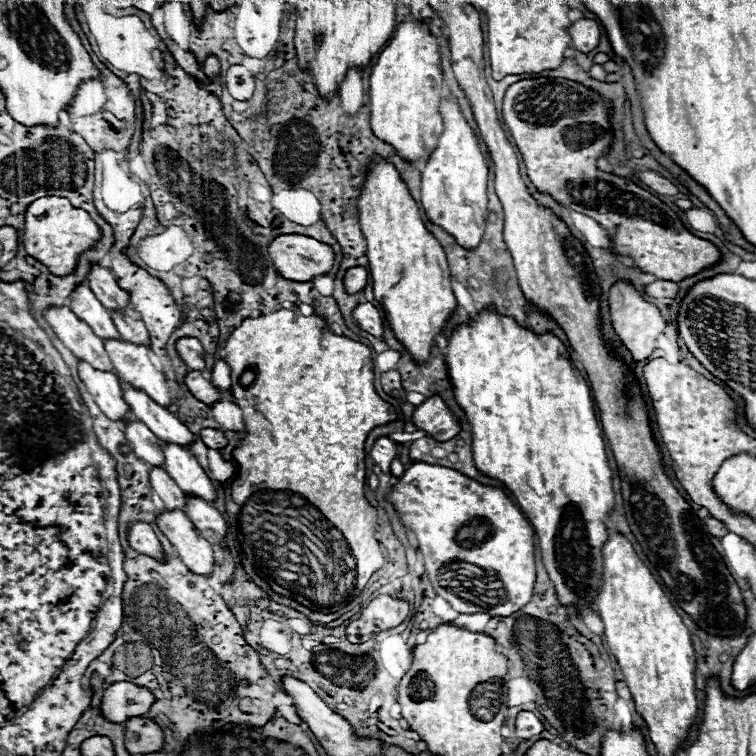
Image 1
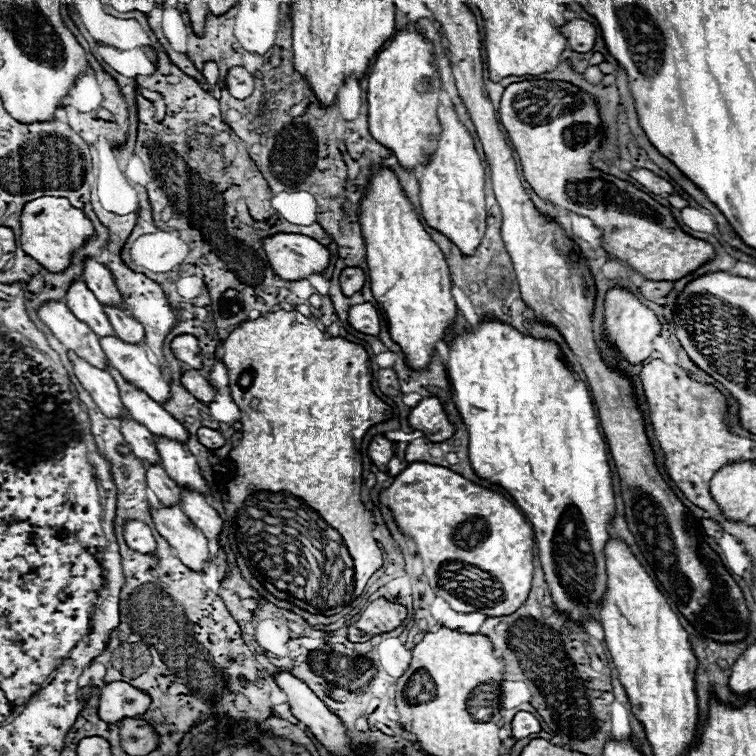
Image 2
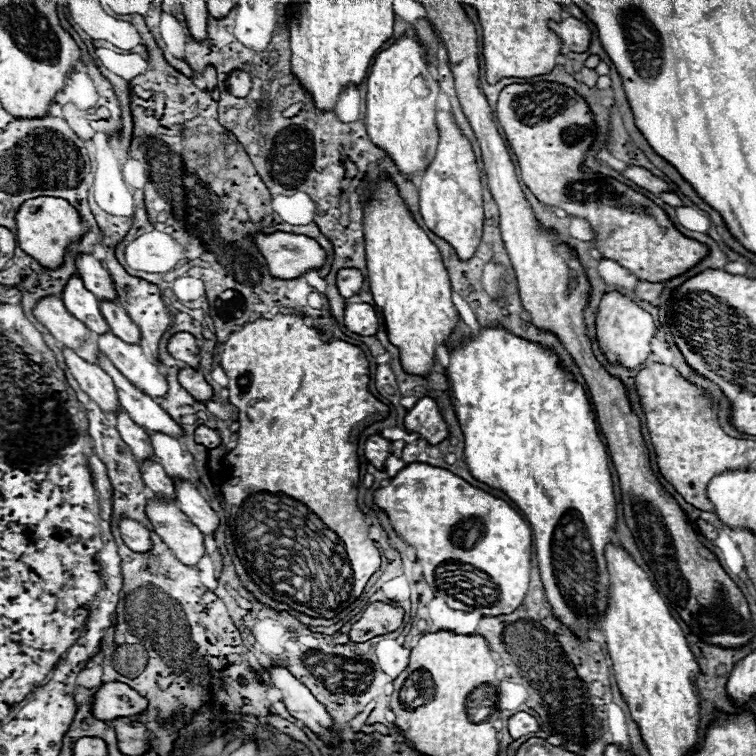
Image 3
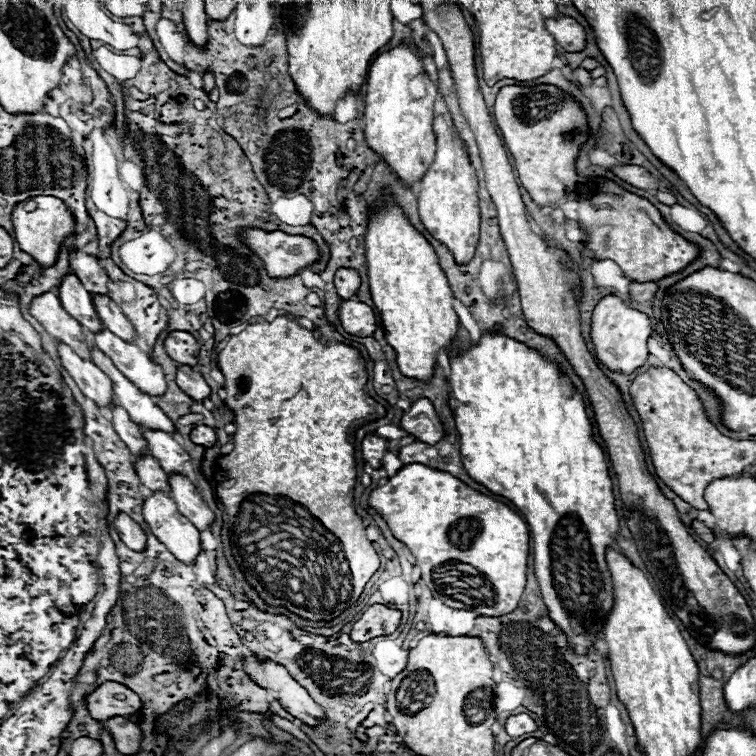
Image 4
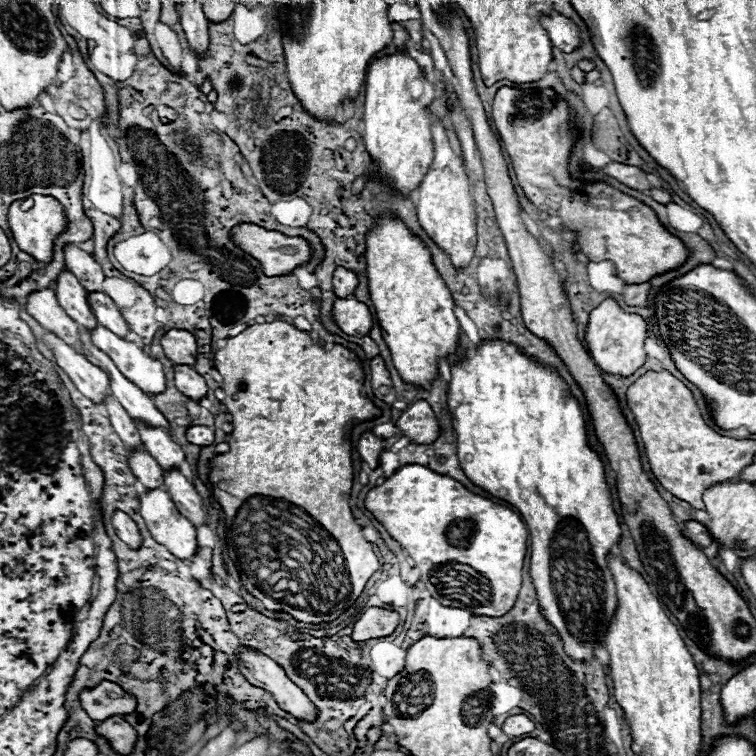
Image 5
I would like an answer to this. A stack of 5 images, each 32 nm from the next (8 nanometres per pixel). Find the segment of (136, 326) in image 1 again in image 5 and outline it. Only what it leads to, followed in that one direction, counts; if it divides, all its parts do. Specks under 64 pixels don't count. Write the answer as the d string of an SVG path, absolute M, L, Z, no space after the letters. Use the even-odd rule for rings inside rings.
M90 292L88 298L92 298L92 312L96 314L96 320L100 322L100 326L108 328L120 338L126 338L126 334L130 332L130 326L124 320L118 306L102 292Z

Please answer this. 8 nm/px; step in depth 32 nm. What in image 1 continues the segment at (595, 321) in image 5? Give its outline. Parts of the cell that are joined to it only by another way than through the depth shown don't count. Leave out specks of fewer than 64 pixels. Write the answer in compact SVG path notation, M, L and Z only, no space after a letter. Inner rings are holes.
M618 280L608 292L608 324L614 334L622 340L624 348L632 352L636 362L642 362L650 358L650 354L656 348L656 338L664 328L668 326L668 320L662 316L662 312L644 298L642 292L638 292L632 282L628 280Z

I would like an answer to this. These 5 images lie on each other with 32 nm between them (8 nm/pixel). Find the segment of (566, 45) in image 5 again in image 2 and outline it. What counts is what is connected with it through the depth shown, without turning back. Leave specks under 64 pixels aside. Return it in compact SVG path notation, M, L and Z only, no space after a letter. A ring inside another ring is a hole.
M570 20L562 26L562 34L568 38L568 48L576 52L590 52L598 38L598 28L588 20Z

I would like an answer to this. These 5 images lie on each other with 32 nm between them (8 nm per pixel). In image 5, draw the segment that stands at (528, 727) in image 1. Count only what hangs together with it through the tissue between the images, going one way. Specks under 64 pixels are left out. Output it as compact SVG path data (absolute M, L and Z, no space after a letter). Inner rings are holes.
M526 714L510 716L510 718L506 718L506 722L502 724L504 734L508 734L510 738L514 738L514 736L524 736L524 734L532 732L534 728L536 728L536 726L534 726L534 722L532 722Z

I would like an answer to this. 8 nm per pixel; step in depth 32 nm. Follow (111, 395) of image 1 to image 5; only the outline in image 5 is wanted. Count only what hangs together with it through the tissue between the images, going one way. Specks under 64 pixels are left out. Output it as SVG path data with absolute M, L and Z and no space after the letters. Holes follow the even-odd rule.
M50 332L46 334L44 340L52 346L56 364L72 378L76 388L86 398L94 400L96 404L102 404L104 398L110 396L110 380L98 366L88 362L84 356L76 354L76 350L72 350L72 346L68 346L66 342L62 342L60 338L56 338Z

